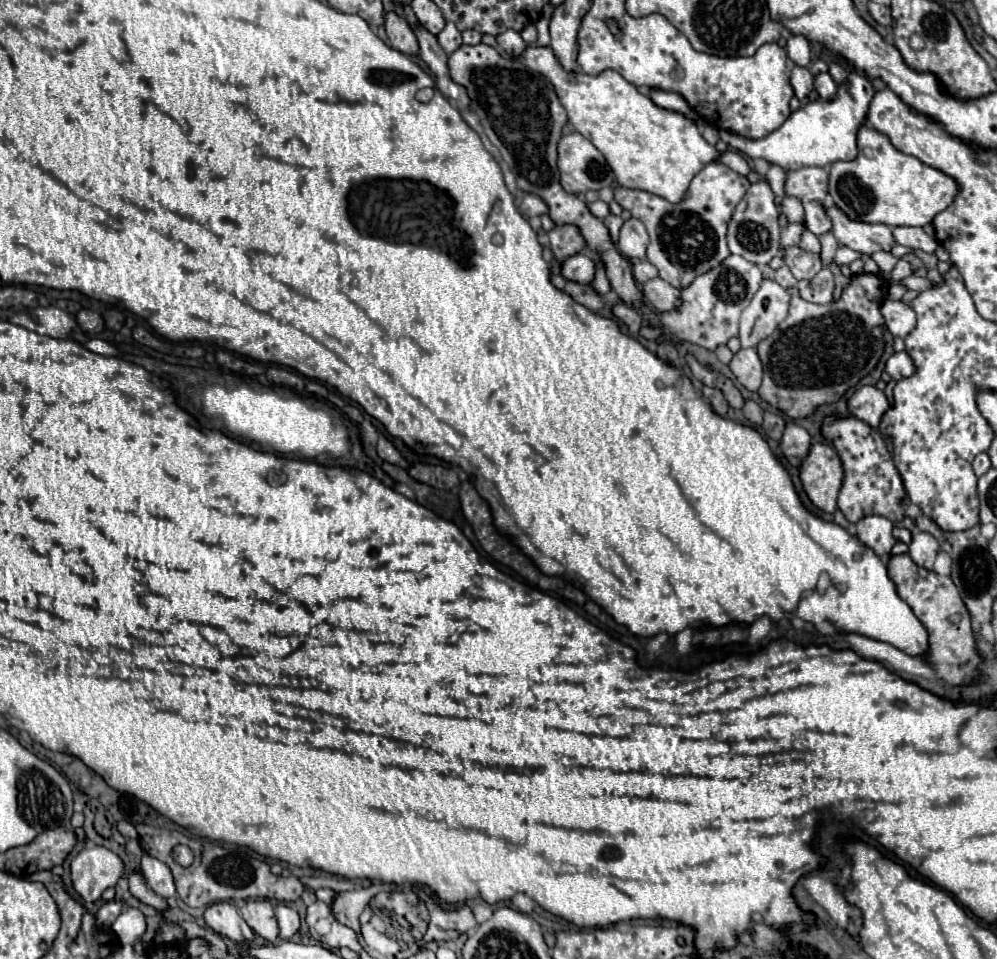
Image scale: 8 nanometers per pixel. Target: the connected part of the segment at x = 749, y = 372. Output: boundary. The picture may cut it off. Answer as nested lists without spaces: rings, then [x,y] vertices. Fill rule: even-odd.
[[[740,349],[728,363],[730,371],[748,391],[758,391],[762,383],[762,363],[756,349]]]

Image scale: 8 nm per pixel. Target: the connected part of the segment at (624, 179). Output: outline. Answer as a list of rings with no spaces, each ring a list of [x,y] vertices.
[[[528,45],[524,57],[518,57],[532,71],[542,73],[552,85],[568,113],[574,131],[588,137],[602,151],[618,185],[628,189],[644,189],[672,203],[686,197],[692,177],[710,161],[718,159],[718,151],[704,141],[696,123],[688,117],[656,107],[650,97],[638,93],[620,73],[606,69],[598,75],[566,71],[550,47]]]

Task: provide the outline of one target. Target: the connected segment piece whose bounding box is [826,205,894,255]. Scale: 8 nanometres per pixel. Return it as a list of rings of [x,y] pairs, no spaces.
[[[836,205],[826,207],[826,213],[832,221],[832,235],[840,245],[846,245],[848,249],[872,255],[876,251],[890,251],[890,247],[894,245],[892,229],[888,225],[852,221],[844,217],[844,213],[836,209]]]

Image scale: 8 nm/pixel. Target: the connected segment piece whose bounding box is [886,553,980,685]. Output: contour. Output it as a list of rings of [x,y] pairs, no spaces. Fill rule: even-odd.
[[[908,553],[904,555],[890,555],[888,563],[888,577],[896,585],[896,593],[902,601],[910,605],[914,615],[928,631],[928,651],[922,655],[922,661],[930,665],[940,679],[950,685],[964,685],[976,677],[976,667],[980,657],[976,653],[976,643],[970,627],[970,615],[966,605],[960,599],[960,593],[950,577],[938,575],[936,571],[918,567]],[[958,615],[958,621],[952,617]]]

